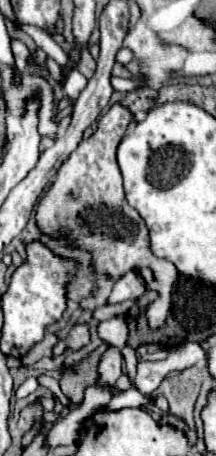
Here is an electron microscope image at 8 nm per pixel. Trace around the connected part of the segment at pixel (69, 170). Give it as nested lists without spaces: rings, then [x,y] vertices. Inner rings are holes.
[[[120,102],[114,104],[100,118],[96,132],[88,140],[78,144],[78,148],[60,166],[48,192],[40,198],[36,208],[36,224],[42,234],[48,234],[54,240],[60,240],[66,234],[68,238],[74,240],[78,248],[88,250],[92,254],[92,270],[96,274],[98,274],[98,254],[102,258],[104,252],[108,252],[106,270],[110,272],[110,276],[118,276],[112,278],[114,282],[118,282],[120,276],[128,272],[140,274],[146,282],[146,288],[158,292],[158,298],[146,306],[146,316],[148,316],[148,326],[152,330],[160,330],[170,310],[170,296],[172,296],[172,286],[178,278],[178,270],[172,262],[156,258],[152,254],[148,228],[140,218],[140,214],[124,198],[122,176],[116,162],[116,148],[130,122],[132,122],[132,112]]]

